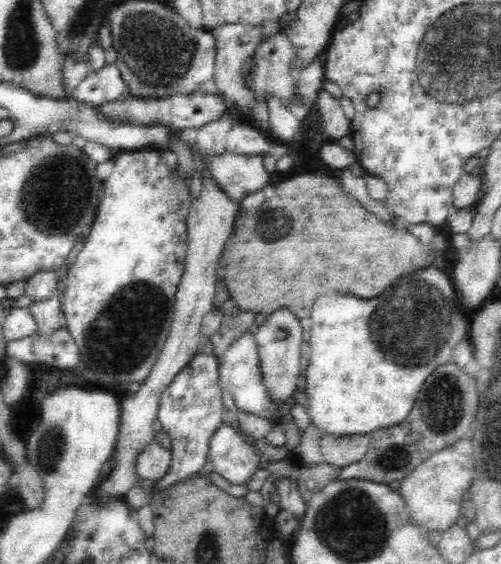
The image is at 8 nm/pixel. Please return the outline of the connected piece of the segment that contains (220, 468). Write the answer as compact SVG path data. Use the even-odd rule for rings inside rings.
M223 423L211 438L208 458L214 472L230 484L248 484L259 470L261 457L241 439L240 431Z

